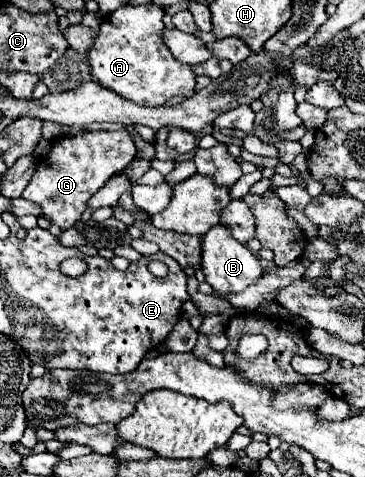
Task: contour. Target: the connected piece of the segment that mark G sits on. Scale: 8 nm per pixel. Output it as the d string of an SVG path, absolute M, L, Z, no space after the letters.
M126 129L82 131L74 137L60 137L52 143L50 155L44 161L40 161L36 175L30 179L22 197L38 203L44 209L44 215L60 229L68 229L86 211L86 201L112 175L122 173L134 157L136 157L136 145Z

